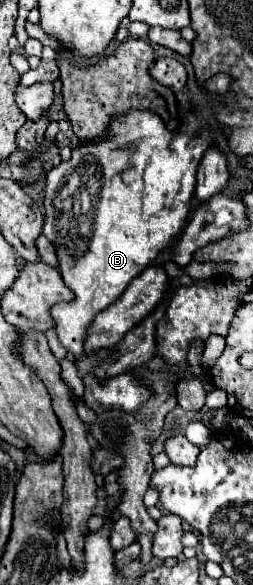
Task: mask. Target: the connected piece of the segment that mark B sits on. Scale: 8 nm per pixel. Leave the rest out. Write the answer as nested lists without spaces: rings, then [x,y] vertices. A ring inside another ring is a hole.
[[[210,109],[204,115],[190,115],[178,133],[170,133],[164,121],[152,111],[128,111],[112,121],[108,139],[102,143],[76,145],[72,159],[62,161],[46,177],[44,235],[54,243],[62,279],[76,295],[70,303],[54,305],[52,317],[60,343],[74,355],[76,367],[84,373],[84,401],[96,413],[112,407],[136,411],[148,397],[148,389],[136,385],[132,373],[106,379],[104,385],[94,379],[94,367],[98,367],[110,351],[104,349],[86,355],[86,327],[98,311],[114,303],[128,283],[146,269],[164,247],[174,243],[184,229],[196,187],[198,163],[214,143],[214,133],[208,127],[210,117]],[[196,129],[200,129],[198,137],[194,137]]]

